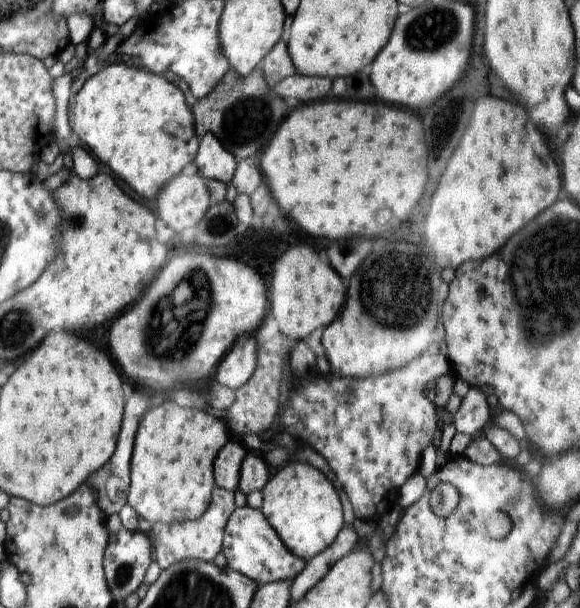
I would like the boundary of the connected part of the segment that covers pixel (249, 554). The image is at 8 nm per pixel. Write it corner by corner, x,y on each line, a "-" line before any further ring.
250,506
237,507
228,521
222,549
227,566
253,579
258,586
278,580
293,580
305,567
306,561
294,555
267,522
262,510

